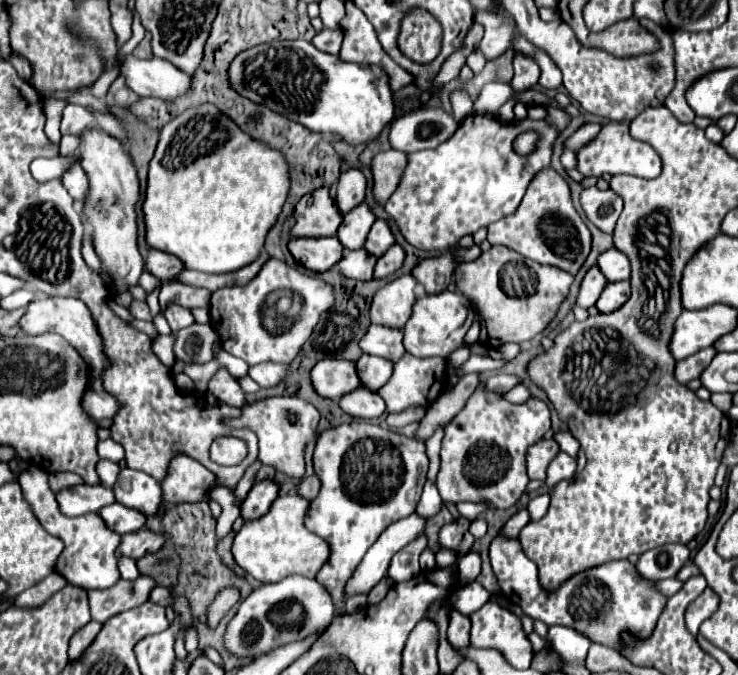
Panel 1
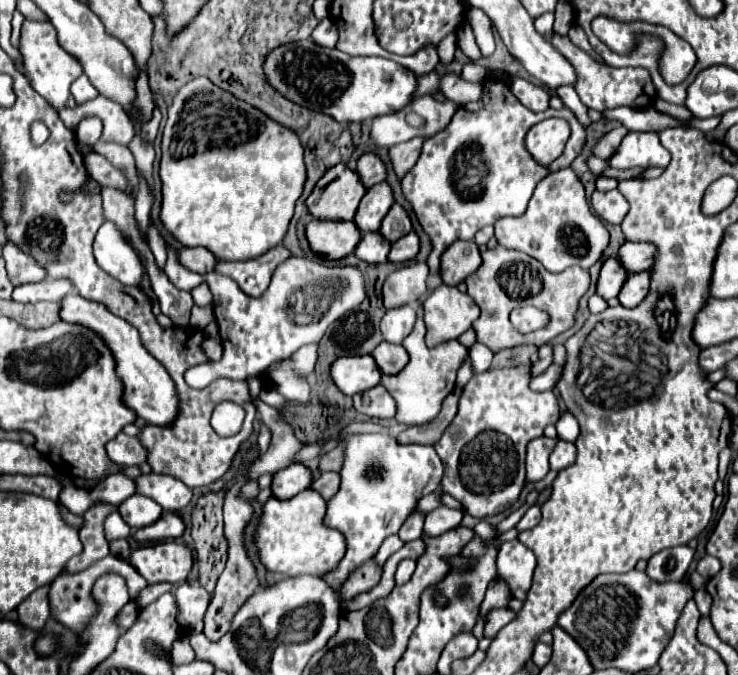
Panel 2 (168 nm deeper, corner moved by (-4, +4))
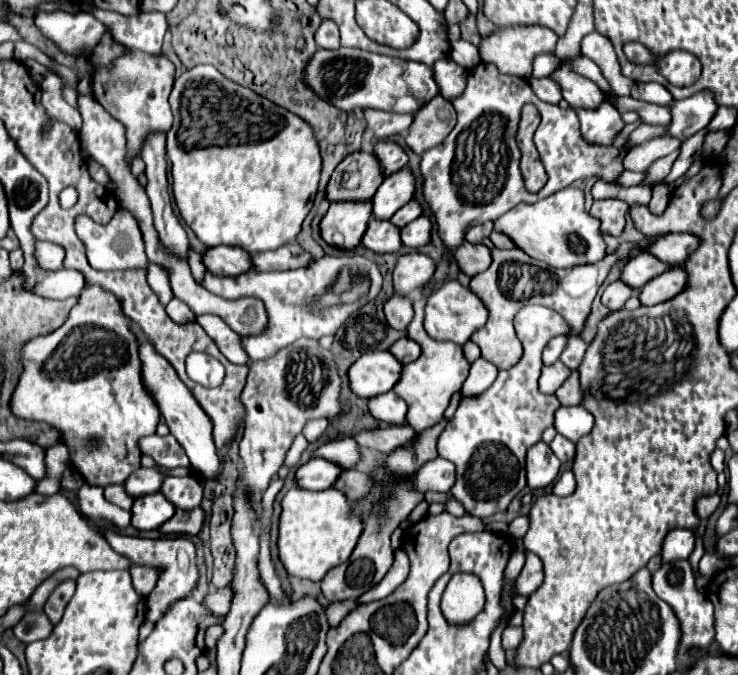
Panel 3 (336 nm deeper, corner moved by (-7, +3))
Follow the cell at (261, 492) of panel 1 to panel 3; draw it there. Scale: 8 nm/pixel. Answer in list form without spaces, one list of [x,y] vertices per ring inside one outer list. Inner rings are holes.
[[[316,457],[298,469],[296,483],[304,489],[310,489],[310,491],[324,491],[336,483],[340,473],[342,473],[340,465],[330,463],[322,457]]]

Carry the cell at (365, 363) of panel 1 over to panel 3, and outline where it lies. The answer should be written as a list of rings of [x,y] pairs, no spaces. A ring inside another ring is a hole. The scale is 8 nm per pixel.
[[[402,337],[402,339],[398,339],[392,347],[390,347],[390,353],[396,357],[396,359],[400,359],[400,363],[412,363],[412,361],[416,361],[418,359],[418,355],[422,353],[422,349],[420,349],[420,345],[416,343],[416,341],[412,341],[410,337]]]

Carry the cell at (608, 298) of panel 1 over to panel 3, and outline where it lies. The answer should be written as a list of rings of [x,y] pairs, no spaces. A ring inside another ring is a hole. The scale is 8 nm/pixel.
[[[684,269],[666,271],[666,275],[658,275],[656,279],[652,279],[652,283],[646,283],[642,287],[640,301],[644,305],[664,303],[664,299],[672,299],[678,293],[682,293],[686,287],[686,281],[688,281],[688,275]]]

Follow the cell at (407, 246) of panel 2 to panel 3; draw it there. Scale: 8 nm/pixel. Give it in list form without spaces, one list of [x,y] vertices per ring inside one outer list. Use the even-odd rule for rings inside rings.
[[[422,215],[402,229],[402,243],[410,249],[420,249],[430,241],[430,231],[432,223],[426,215]]]

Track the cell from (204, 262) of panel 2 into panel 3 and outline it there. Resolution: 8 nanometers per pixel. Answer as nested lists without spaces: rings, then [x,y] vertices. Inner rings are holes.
[[[212,247],[204,255],[204,267],[208,267],[216,275],[238,277],[252,269],[250,253],[242,247]]]

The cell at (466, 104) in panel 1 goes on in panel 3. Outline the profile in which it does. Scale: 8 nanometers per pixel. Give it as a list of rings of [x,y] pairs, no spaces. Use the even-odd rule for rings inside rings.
[[[458,39],[452,43],[452,51],[450,51],[450,57],[464,69],[470,69],[474,67],[476,63],[480,63],[480,55],[478,55],[478,47],[464,41],[464,39]]]

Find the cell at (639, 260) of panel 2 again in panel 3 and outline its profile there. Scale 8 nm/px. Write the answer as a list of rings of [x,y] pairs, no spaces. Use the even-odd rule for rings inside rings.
[[[668,233],[658,237],[646,251],[652,251],[652,255],[660,255],[660,259],[668,259],[670,263],[680,263],[686,261],[688,255],[700,247],[700,243],[700,237],[692,233]]]

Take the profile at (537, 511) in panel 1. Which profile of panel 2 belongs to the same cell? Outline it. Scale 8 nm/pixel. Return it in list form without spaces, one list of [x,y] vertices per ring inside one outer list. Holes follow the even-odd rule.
[[[535,504],[535,506],[531,506],[531,508],[527,510],[527,514],[521,518],[521,522],[519,522],[515,528],[517,528],[517,532],[523,532],[523,530],[529,530],[529,528],[537,526],[539,520],[541,520],[541,506]]]

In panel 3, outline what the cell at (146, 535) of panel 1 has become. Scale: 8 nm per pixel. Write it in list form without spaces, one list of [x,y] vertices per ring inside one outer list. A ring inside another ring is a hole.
[[[200,507],[190,509],[190,511],[176,509],[176,515],[168,523],[164,523],[160,531],[164,535],[184,535],[184,533],[198,535],[202,525],[204,525],[204,511]]]

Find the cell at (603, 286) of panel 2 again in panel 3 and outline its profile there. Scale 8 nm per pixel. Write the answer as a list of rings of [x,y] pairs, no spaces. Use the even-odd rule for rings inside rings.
[[[642,251],[624,265],[622,279],[628,279],[628,283],[632,283],[634,287],[644,287],[644,283],[648,283],[650,279],[662,275],[664,271],[668,271],[672,267],[684,267],[684,265],[682,263],[668,265],[668,263],[660,261],[658,257],[654,257],[652,253]]]

